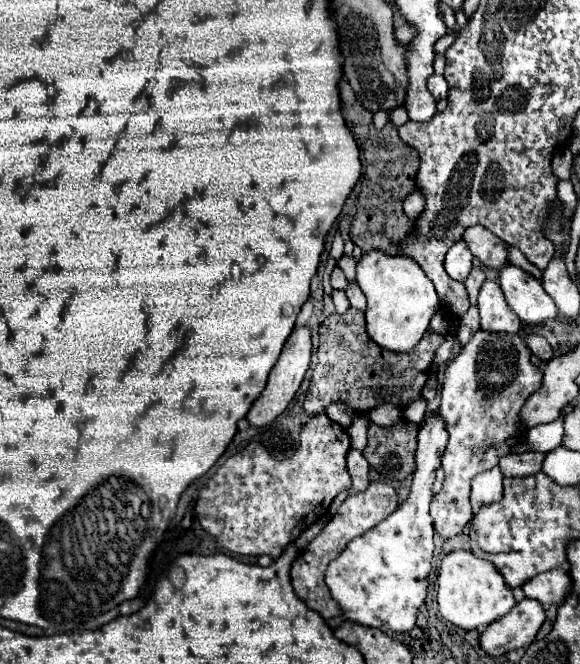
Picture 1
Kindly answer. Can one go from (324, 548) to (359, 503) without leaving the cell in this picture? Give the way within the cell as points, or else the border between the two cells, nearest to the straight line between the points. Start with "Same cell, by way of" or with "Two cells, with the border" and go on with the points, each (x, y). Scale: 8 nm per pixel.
Same cell, by way of (342, 525)

